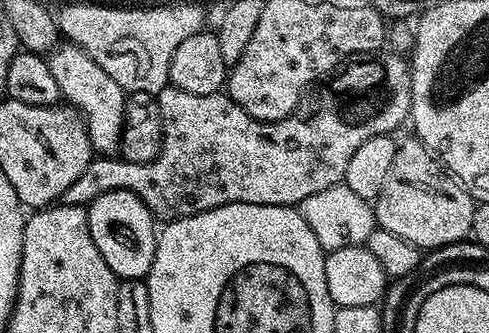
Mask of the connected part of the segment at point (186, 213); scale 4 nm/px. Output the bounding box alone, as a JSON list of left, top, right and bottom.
[62,55,411,221]

